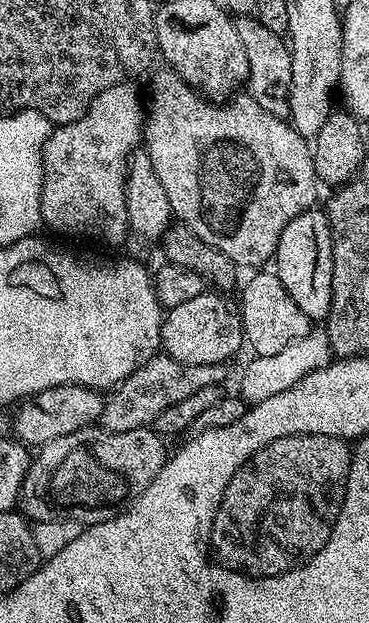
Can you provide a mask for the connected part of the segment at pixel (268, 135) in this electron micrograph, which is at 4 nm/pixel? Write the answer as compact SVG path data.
M162 68L162 71L150 82L150 98L148 94L148 105L144 110L144 150L152 160L152 168L156 172L156 176L160 176L160 184L164 184L164 192L168 192L168 202L174 213L174 218L181 225L196 232L196 236L200 236L200 240L204 240L204 244L208 244L224 256L228 256L228 260L238 268L242 268L242 266L265 267L262 265L269 258L271 261L278 253L278 241L284 228L296 216L300 216L305 210L311 209L315 205L314 197L317 196L318 189L320 189L311 143L300 137L289 121L268 113L261 101L250 92L238 92L225 100L207 100L169 68Z

